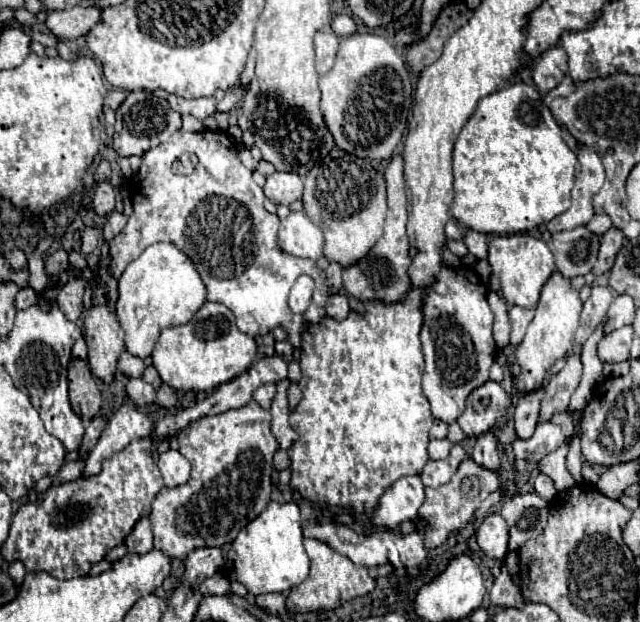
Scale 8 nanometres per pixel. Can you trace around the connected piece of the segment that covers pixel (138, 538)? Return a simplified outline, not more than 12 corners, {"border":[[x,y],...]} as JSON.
{"border":[[141,519],[125,539],[129,553],[145,555],[153,549],[149,519]]}

